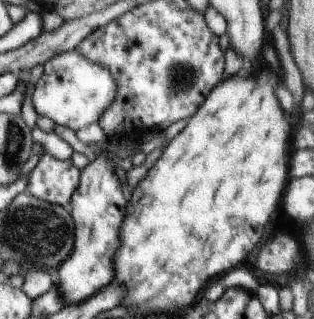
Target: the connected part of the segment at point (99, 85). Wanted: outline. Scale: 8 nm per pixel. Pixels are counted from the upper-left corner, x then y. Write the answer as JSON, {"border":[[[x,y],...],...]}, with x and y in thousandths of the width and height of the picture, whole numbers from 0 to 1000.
{"border":[[[242,150],[185,166],[137,204],[134,235],[108,257],[96,320],[118,361],[242,411],[309,382],[325,348],[360,317],[366,263],[350,229],[255,176]]]}

